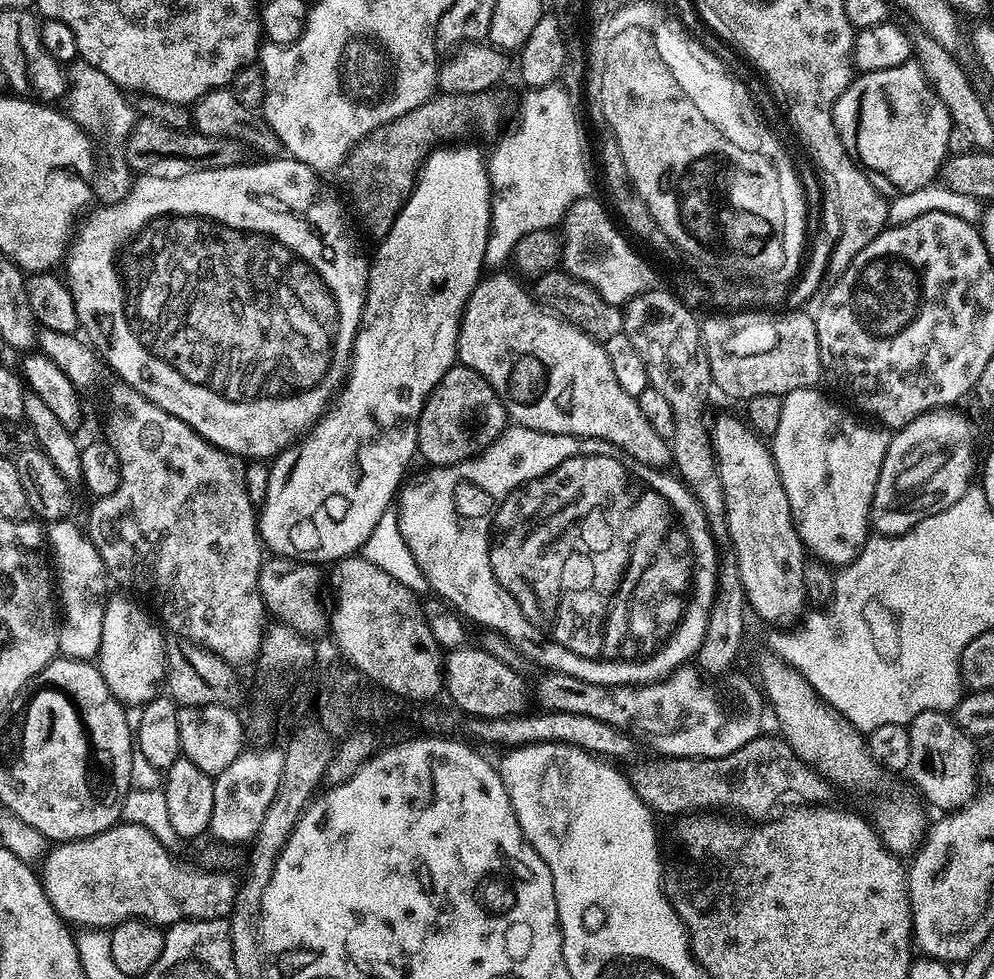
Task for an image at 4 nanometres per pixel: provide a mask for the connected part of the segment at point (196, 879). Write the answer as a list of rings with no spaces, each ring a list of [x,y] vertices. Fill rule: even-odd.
[[[117,822],[112,828],[84,840],[57,843],[43,865],[44,893],[64,921],[88,930],[111,930],[123,920],[133,918],[171,926],[179,920],[222,920],[231,916],[238,889],[237,878],[224,870],[199,872],[196,868],[183,868],[172,856],[173,853],[142,826]]]

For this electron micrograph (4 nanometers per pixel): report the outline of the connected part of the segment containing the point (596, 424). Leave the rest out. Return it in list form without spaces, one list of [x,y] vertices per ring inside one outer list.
[[[496,270],[488,274],[492,276],[485,275],[470,294],[470,298],[464,307],[464,312],[460,315],[460,333],[458,334],[458,342],[456,343],[456,354],[459,363],[466,365],[468,368],[472,368],[478,374],[482,374],[482,378],[486,378],[486,382],[490,382],[490,386],[498,394],[498,398],[503,402],[505,410],[508,411],[509,417],[519,427],[533,428],[536,432],[549,432],[555,436],[583,436],[585,440],[604,440],[607,444],[621,448],[623,452],[630,454],[630,458],[634,458],[646,466],[661,470],[667,469],[672,464],[671,443],[663,440],[650,427],[650,422],[646,422],[646,417],[642,415],[642,410],[638,410],[638,402],[635,396],[626,394],[626,390],[622,390],[622,386],[618,386],[618,381],[614,379],[614,373],[610,367],[610,358],[606,358],[606,350],[604,349],[603,343],[594,338],[590,338],[581,328],[574,327],[568,321],[562,320],[559,316],[538,306],[535,299],[530,295],[529,289],[527,287],[523,288],[519,284],[521,281],[515,275],[512,275],[513,277],[507,276],[506,273],[507,271],[504,270]]]

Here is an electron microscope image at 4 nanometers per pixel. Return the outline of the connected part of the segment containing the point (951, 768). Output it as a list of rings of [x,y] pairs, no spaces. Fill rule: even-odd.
[[[925,710],[914,717],[906,727],[910,734],[910,762],[907,775],[912,776],[911,783],[918,789],[919,795],[929,805],[932,803],[936,808],[944,808],[940,810],[962,808],[977,799],[977,741],[968,736],[947,712]]]

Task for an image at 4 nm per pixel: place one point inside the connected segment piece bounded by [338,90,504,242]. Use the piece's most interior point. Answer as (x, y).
(379, 174)

